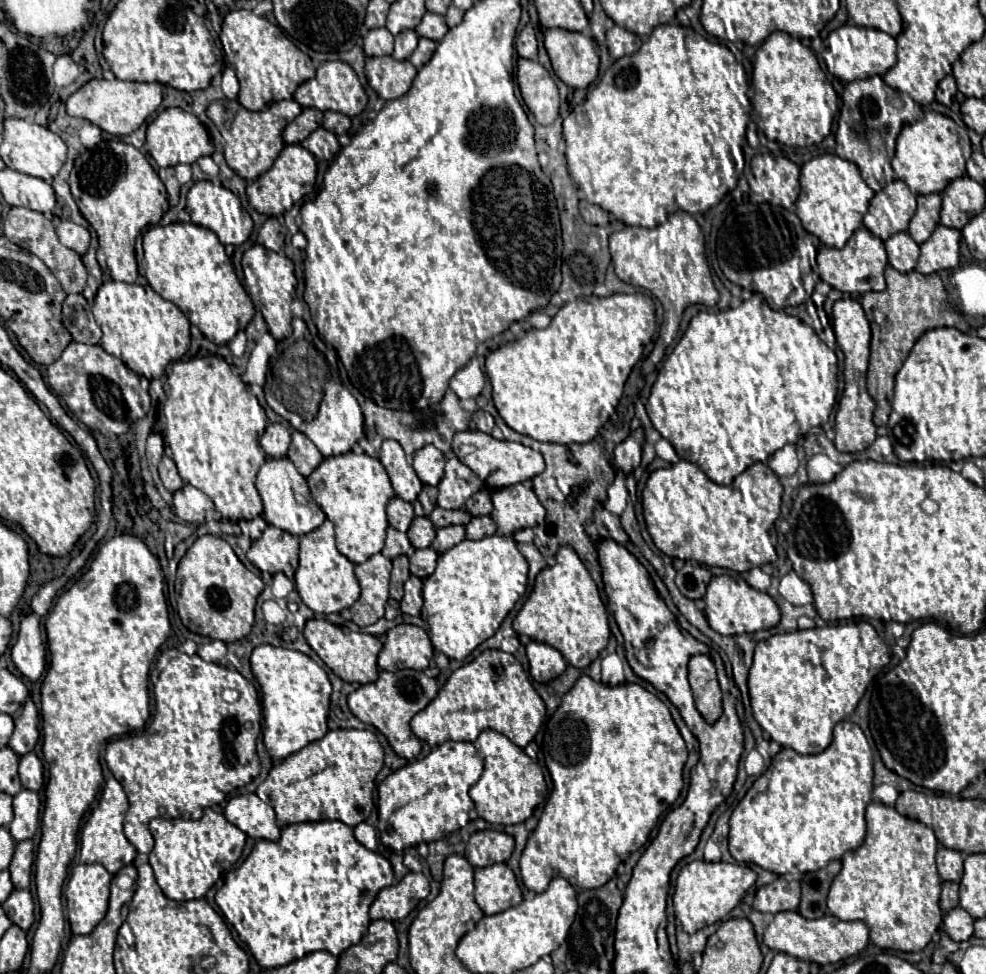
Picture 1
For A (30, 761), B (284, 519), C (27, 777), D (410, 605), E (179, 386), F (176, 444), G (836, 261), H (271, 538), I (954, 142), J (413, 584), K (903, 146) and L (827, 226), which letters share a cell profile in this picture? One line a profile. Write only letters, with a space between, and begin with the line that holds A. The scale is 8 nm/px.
A C
B
D J
E F
G
H
I K
L

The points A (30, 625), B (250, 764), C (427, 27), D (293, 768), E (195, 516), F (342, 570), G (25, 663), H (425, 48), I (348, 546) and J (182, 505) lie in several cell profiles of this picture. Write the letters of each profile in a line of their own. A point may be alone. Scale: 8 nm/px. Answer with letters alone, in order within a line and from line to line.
A G
B
C
D
E J
F
H
I

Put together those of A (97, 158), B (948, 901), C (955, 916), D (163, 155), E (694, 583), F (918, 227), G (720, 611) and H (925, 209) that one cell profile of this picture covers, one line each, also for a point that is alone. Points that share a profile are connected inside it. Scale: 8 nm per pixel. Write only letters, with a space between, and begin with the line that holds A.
A
B
C
D
E
F H
G

